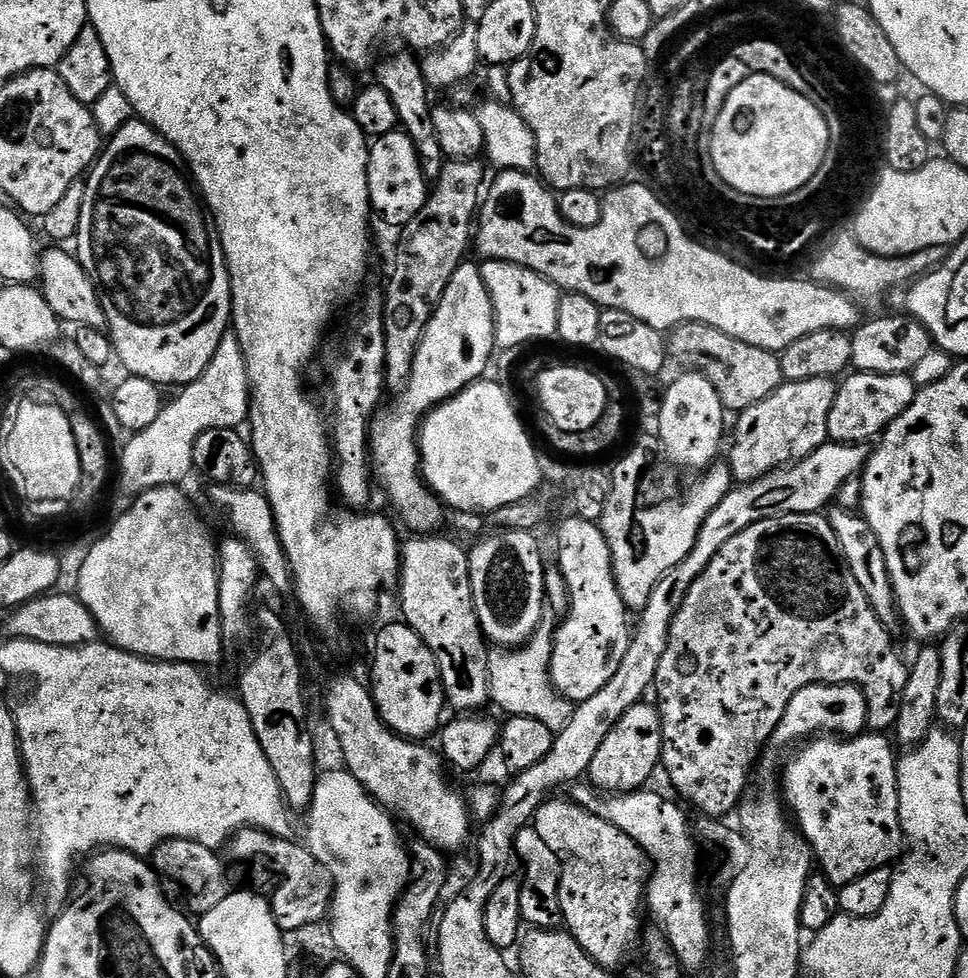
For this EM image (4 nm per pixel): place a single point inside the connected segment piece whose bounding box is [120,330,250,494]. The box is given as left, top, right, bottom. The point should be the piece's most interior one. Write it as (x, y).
(161, 456)

